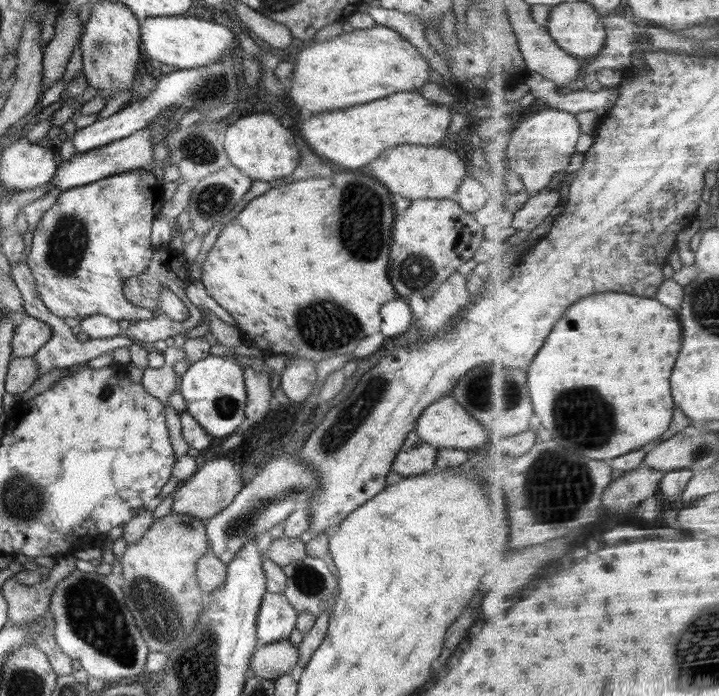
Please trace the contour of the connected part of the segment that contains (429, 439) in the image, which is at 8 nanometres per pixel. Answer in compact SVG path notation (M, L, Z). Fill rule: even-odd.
M446 396L426 407L415 423L415 432L424 441L436 448L452 448L477 454L485 451L489 442L487 430L473 418L464 407L458 406L454 398Z

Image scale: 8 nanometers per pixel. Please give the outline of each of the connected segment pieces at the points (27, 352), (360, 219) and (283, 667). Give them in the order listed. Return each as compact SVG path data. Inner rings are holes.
M30 315L24 316L22 323L15 326L13 336L11 342L13 357L34 357L34 354L52 338L50 327L42 319Z
M336 174L332 178L306 178L292 182L292 186L274 187L264 196L254 198L232 222L228 222L220 231L212 250L208 252L201 266L201 281L207 293L227 310L234 319L245 340L245 349L270 355L295 354L298 357L314 362L329 360L340 355L354 355L359 350L360 340L380 332L382 317L380 306L398 298L394 286L388 280L388 246L390 246L390 230L392 230L392 198L390 192L372 178L356 176L356 174Z
M289 639L257 646L250 661L250 672L260 678L276 680L290 671L298 662L298 649Z

